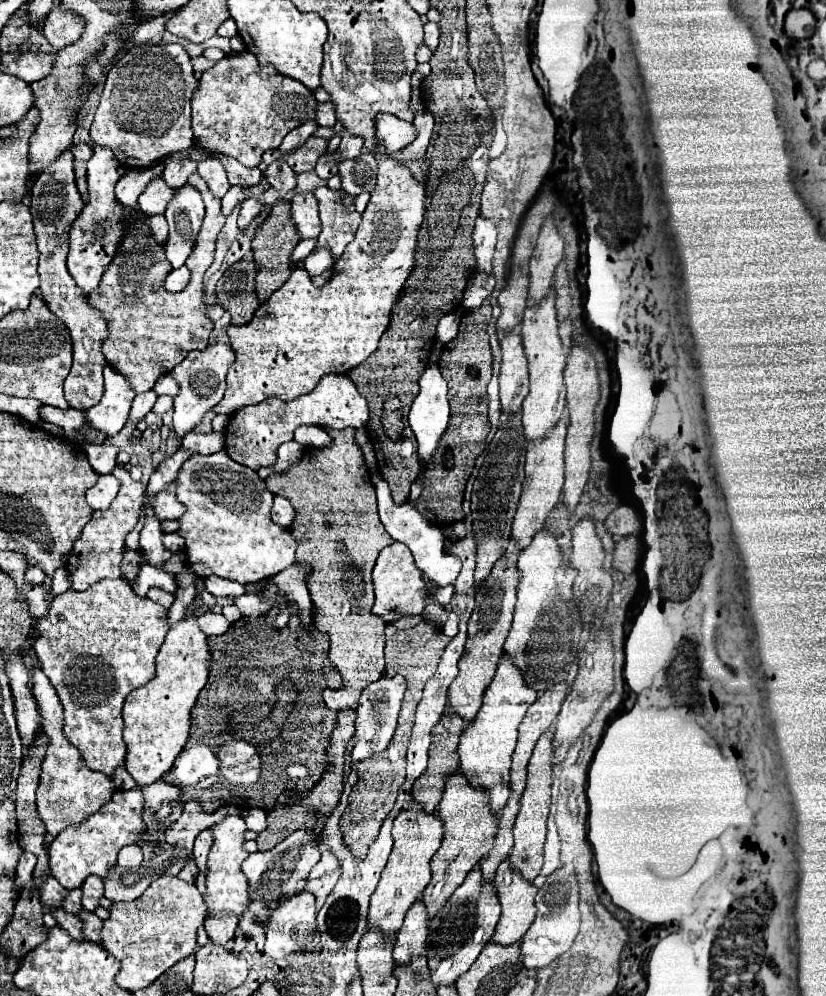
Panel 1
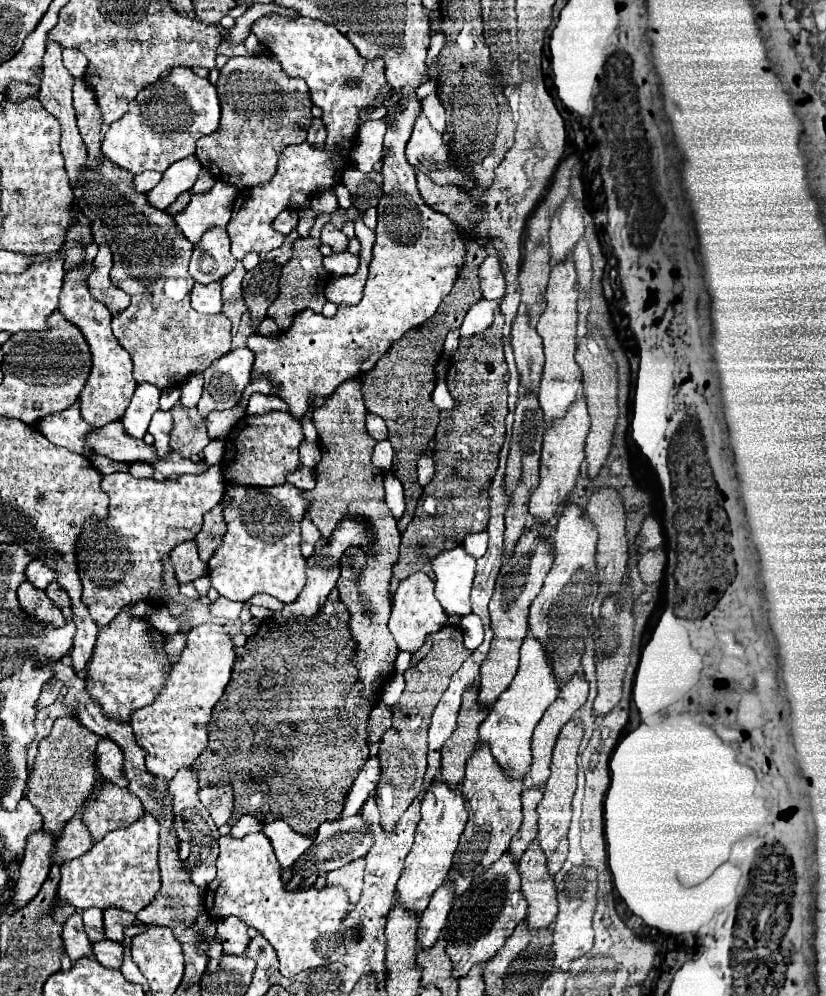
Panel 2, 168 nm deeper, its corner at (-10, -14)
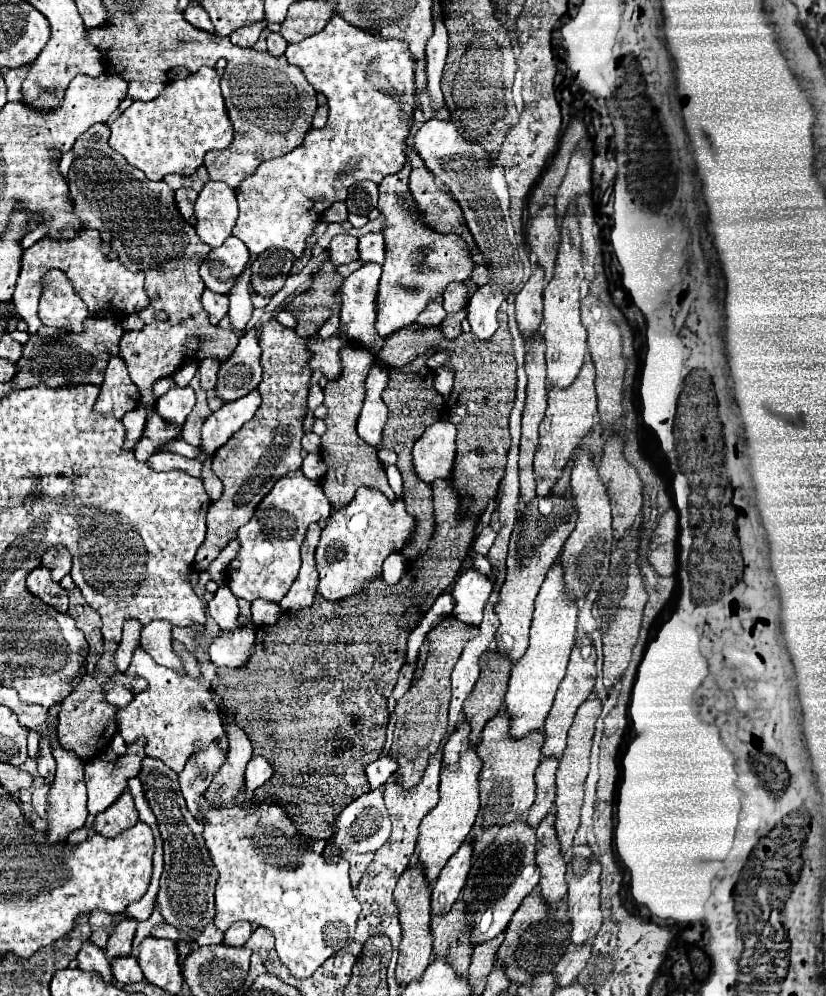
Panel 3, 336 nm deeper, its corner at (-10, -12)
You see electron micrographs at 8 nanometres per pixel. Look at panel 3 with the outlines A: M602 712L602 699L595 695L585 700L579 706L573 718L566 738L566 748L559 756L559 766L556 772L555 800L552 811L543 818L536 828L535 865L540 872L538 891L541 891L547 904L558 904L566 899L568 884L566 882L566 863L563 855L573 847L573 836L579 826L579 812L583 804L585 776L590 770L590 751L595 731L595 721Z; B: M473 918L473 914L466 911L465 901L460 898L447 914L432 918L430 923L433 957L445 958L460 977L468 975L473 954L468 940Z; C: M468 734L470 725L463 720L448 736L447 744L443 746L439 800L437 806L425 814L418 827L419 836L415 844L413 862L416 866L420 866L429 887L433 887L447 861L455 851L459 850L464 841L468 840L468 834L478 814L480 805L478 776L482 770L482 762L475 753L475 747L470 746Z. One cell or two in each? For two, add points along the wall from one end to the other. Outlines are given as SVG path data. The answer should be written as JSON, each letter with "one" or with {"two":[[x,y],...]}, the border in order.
{"A":{"two":[[553,807],[553,826],[561,854]]},"B":"one","C":"one"}

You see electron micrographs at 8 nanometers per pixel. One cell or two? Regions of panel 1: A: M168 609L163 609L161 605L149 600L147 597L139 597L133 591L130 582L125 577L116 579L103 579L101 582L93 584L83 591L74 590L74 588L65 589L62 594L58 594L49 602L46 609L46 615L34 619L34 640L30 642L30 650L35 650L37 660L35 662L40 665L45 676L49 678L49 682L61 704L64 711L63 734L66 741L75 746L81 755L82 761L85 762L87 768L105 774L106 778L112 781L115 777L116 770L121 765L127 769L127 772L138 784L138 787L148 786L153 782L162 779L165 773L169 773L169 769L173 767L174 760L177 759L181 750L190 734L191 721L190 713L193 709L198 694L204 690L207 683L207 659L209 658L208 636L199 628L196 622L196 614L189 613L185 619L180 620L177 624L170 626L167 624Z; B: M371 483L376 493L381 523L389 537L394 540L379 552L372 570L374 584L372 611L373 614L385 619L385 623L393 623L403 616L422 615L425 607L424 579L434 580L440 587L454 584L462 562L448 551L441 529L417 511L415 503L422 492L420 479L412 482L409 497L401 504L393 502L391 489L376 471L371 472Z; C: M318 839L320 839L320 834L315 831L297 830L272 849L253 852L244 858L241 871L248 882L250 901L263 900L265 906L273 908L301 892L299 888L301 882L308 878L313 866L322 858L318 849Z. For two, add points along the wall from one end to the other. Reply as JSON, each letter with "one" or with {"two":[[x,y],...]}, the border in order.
{"A":{"two":[[170,626],[156,653],[152,678],[136,687],[122,703],[124,764]]},"B":{"two":[[394,541],[400,541],[410,551],[414,564],[425,577]]},"C":"one"}

